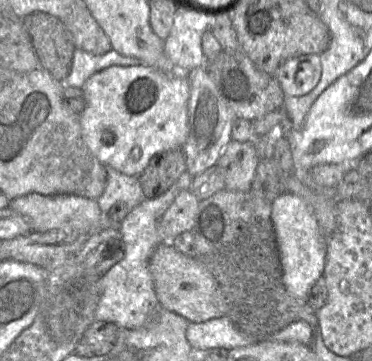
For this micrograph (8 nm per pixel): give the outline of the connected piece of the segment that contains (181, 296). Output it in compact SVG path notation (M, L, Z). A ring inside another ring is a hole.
M171 242L160 243L149 260L155 293L161 306L189 323L225 316L225 302L212 274L195 257L178 251Z

